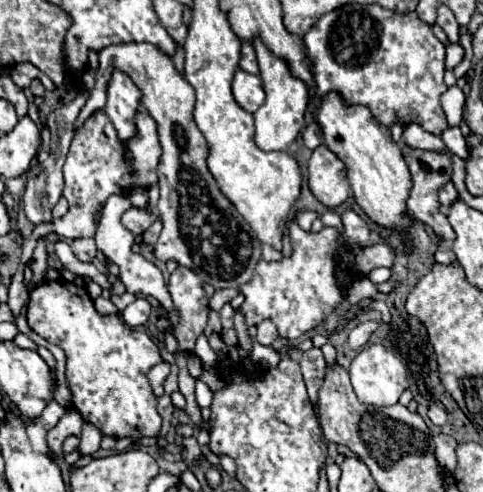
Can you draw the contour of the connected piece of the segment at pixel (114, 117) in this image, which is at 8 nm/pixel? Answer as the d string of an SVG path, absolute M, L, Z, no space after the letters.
M113 69L111 79L107 83L105 113L113 121L121 141L127 141L129 137L133 137L135 113L139 105L141 105L141 91L121 69Z

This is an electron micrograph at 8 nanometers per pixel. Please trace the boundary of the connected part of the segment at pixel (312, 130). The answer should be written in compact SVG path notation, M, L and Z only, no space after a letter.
M309 123L307 127L305 127L305 131L303 131L303 141L305 141L305 145L309 147L309 149L315 149L315 147L319 147L321 145L321 131L319 131L319 125L317 123Z

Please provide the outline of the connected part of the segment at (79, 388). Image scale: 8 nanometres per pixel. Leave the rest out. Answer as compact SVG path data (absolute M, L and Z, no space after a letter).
M43 281L29 293L27 323L47 343L65 351L67 385L83 421L93 423L103 435L157 435L161 417L147 373L161 363L161 355L147 333L127 327L119 315L99 315L87 289L67 281Z

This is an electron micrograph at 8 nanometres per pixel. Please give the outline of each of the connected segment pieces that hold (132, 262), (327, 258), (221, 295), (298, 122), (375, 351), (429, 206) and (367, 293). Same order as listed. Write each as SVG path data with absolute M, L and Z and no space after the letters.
M113 195L107 199L107 203L103 205L103 213L101 213L101 219L99 219L99 225L97 225L97 235L95 235L95 241L97 241L97 249L103 251L103 255L107 259L111 259L119 271L121 271L121 281L125 285L125 289L129 293L143 293L143 295L149 295L153 299L157 299L161 303L161 307L165 309L165 315L159 315L157 321L155 321L155 327L159 333L167 333L167 329L173 329L177 325L177 309L171 301L171 295L165 287L165 281L163 281L163 275L161 271L147 259L143 259L139 253L133 253L131 247L133 247L133 233L129 229L125 229L125 225L121 223L121 215L131 207L131 201L129 197L121 197L121 195Z
M351 209L341 213L343 233L337 233L335 227L323 227L321 231L303 231L297 225L297 217L289 221L289 239L291 239L291 255L283 257L281 261L259 261L253 277L249 283L241 285L241 293L245 295L245 301L241 305L241 311L245 315L247 325L257 325L263 319L271 319L279 335L293 341L307 333L309 329L315 329L317 325L325 323L333 309L345 299L345 291L339 285L335 271L339 267L339 261L335 259L337 247L371 247L377 243L385 243L385 239L371 231L369 225Z
M217 289L215 295L209 299L209 307L219 311L225 303L231 303L231 299L235 299L237 293L239 293L237 289Z
M255 39L253 47L257 51L257 61L259 61L259 77L263 81L263 89L267 93L265 103L253 113L255 117L255 145L261 151L285 151L295 137L299 135L303 121L305 121L305 111L307 111L307 101L309 101L309 91L303 81L295 79L289 71L289 65L283 59L277 59L269 53L269 49Z
M369 345L365 347L349 365L349 377L357 399L365 405L395 405L407 387L407 365L399 355L393 355L383 345Z
M399 143L401 147L401 155L405 157L405 163L409 165L409 173L411 173L411 179L413 179L413 185L411 185L411 191L409 191L409 201L407 201L407 209L409 213L429 225L437 235L441 235L445 241L453 241L455 239L455 233L447 221L447 217L439 211L441 203L437 199L437 193L439 189L451 181L451 175L453 175L453 163L451 163L451 157L447 153L439 153L439 151L423 151L423 149L415 149L415 147L409 147L405 143Z
M367 277L359 279L359 281L353 281L353 285L347 289L347 301L349 303L359 303L363 299L371 299L375 301L375 295L377 295L377 287L375 283L371 283Z

